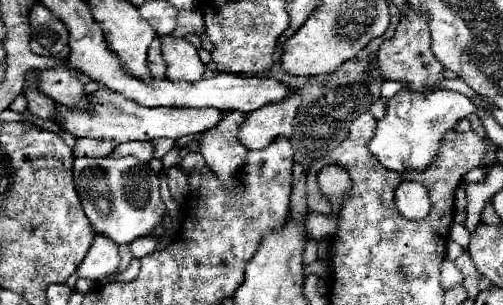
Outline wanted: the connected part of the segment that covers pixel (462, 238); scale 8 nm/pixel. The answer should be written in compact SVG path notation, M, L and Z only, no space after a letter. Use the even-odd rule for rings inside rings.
M452 224L452 228L450 228L450 240L458 242L462 248L466 248L468 240L470 240L470 232L464 226L460 226L460 224Z

